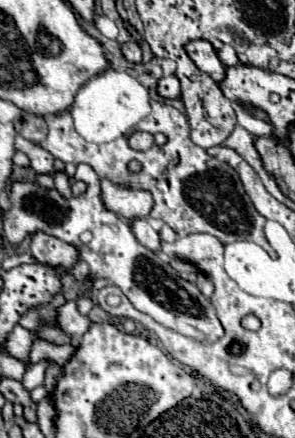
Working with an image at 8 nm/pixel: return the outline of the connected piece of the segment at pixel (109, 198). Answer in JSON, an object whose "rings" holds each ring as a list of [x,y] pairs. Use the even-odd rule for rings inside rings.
{"rings":[[[101,179],[101,197],[105,207],[127,221],[135,217],[147,217],[153,207],[153,199],[147,191],[131,191],[127,187],[111,183],[109,179]]]}

